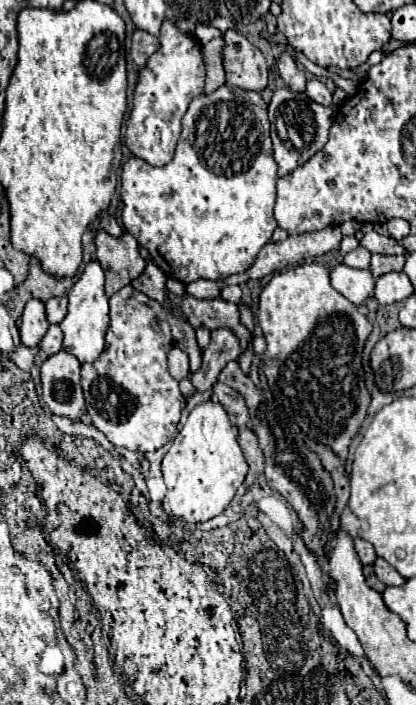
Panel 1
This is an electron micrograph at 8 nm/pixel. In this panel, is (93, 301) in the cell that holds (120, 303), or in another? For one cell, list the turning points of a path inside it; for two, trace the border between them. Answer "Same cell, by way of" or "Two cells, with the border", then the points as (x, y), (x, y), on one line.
Two cells, with the border (81, 364), (93, 363), (102, 354), (102, 351), (104, 351), (106, 329), (108, 328), (110, 322), (109, 298)

